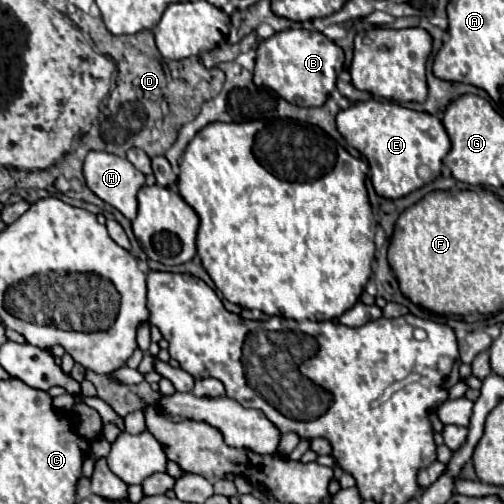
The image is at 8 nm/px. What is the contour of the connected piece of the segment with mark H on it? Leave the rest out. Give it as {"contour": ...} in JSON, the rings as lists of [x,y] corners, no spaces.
{"contour":[[[90,151],[84,159],[84,177],[88,187],[106,203],[110,203],[112,207],[116,207],[126,219],[134,219],[136,211],[138,211],[138,201],[136,201],[136,193],[138,189],[144,185],[144,175],[124,157],[116,157],[112,153],[104,153],[104,151]]]}

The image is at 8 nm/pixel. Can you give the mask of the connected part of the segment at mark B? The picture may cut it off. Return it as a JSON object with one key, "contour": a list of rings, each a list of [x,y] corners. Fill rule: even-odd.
{"contour":[[[286,29],[274,33],[270,39],[264,39],[258,45],[254,83],[276,91],[282,99],[294,105],[320,107],[336,87],[336,79],[342,67],[344,51],[326,35],[306,29]]]}

